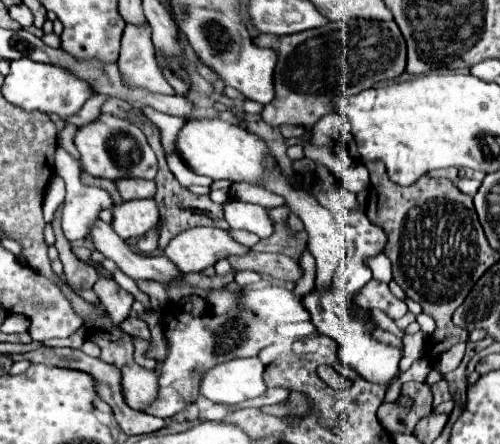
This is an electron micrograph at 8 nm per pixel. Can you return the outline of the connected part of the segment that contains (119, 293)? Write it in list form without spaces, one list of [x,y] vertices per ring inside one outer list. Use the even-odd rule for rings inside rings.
[[[98,272],[98,282],[94,284],[94,292],[98,294],[102,306],[108,310],[112,322],[120,324],[124,318],[130,316],[134,296],[120,288],[114,278],[106,278]]]

